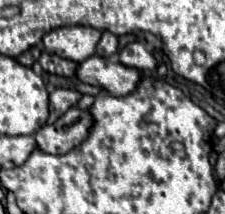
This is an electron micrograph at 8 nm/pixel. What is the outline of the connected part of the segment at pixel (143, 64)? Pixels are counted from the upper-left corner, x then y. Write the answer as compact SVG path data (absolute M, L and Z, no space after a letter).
M139 39L129 42L129 44L121 50L119 60L121 60L121 64L133 66L133 68L137 68L137 70L141 70L141 72L155 70L158 65L154 55L146 49L144 42Z

